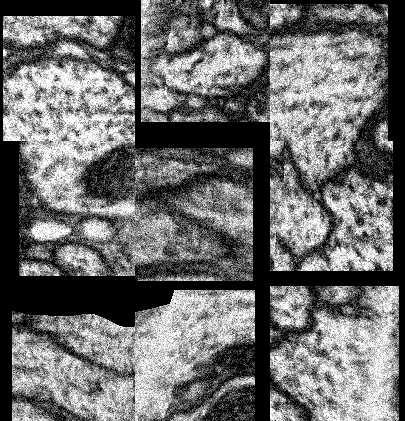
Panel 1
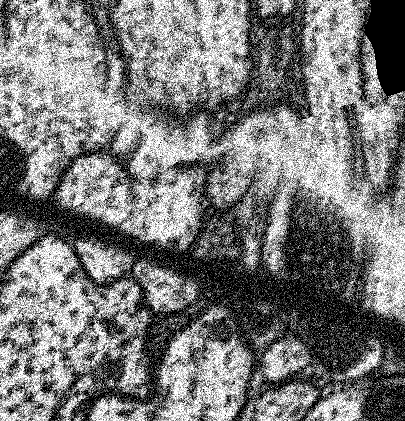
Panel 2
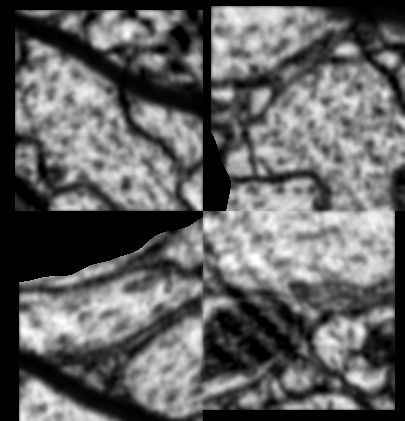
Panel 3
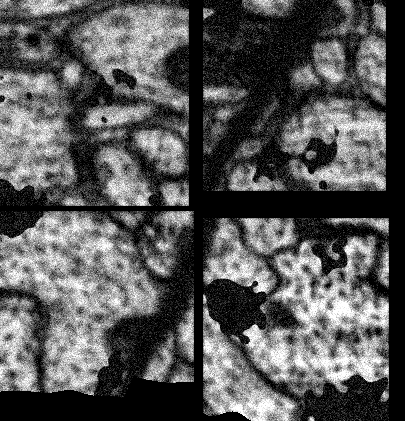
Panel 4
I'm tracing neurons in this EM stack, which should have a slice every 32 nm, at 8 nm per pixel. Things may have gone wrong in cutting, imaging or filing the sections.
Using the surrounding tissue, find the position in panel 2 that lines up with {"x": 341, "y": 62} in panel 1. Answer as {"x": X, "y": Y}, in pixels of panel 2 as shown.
{"x": 220, "y": 70}

